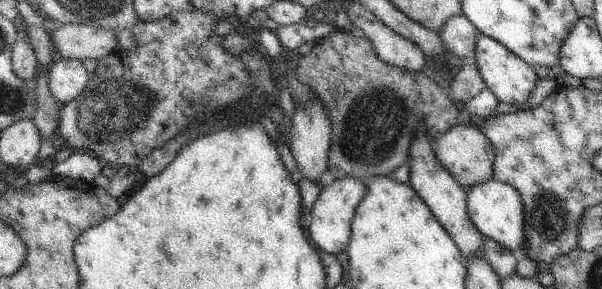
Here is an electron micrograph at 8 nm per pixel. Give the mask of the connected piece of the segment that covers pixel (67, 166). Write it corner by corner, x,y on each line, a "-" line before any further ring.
74,150
71,156
61,163
51,163
53,177
70,177
94,183
101,173
101,164
90,152

